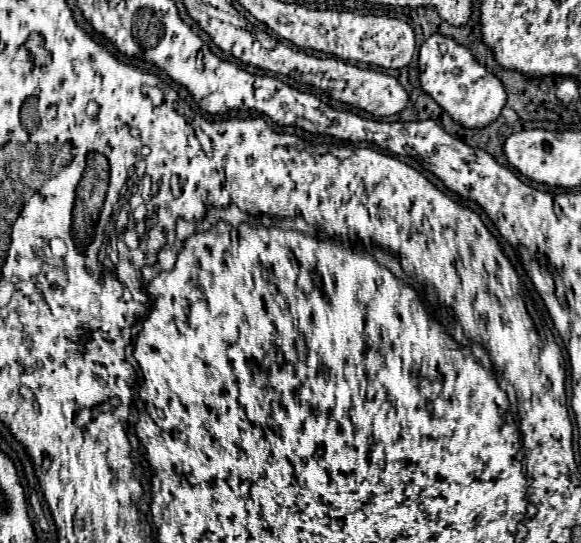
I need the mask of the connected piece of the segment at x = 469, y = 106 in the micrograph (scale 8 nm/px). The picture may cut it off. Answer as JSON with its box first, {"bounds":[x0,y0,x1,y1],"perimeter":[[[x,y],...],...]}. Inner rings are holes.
{"bounds":[418,34,506,128],"perimeter":[[[442,34],[430,36],[420,46],[420,62],[418,62],[418,68],[420,68],[420,86],[422,86],[422,90],[426,94],[430,94],[436,100],[436,104],[454,122],[458,122],[464,128],[484,128],[484,126],[488,126],[490,122],[494,122],[500,116],[500,110],[506,104],[506,92],[504,92],[502,82],[494,74],[490,74],[482,64],[478,64],[476,58],[470,54],[468,48],[456,44],[452,38],[446,38]]]}

